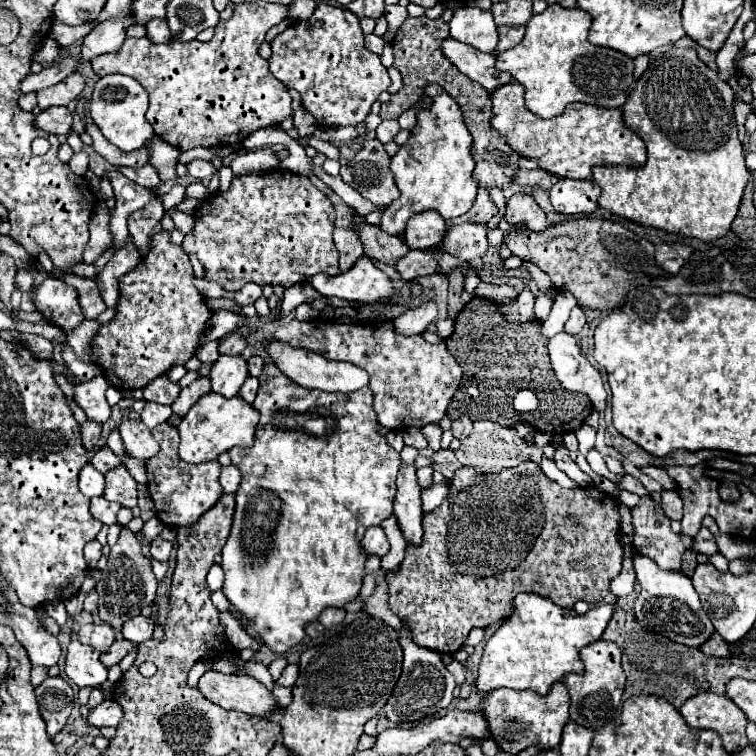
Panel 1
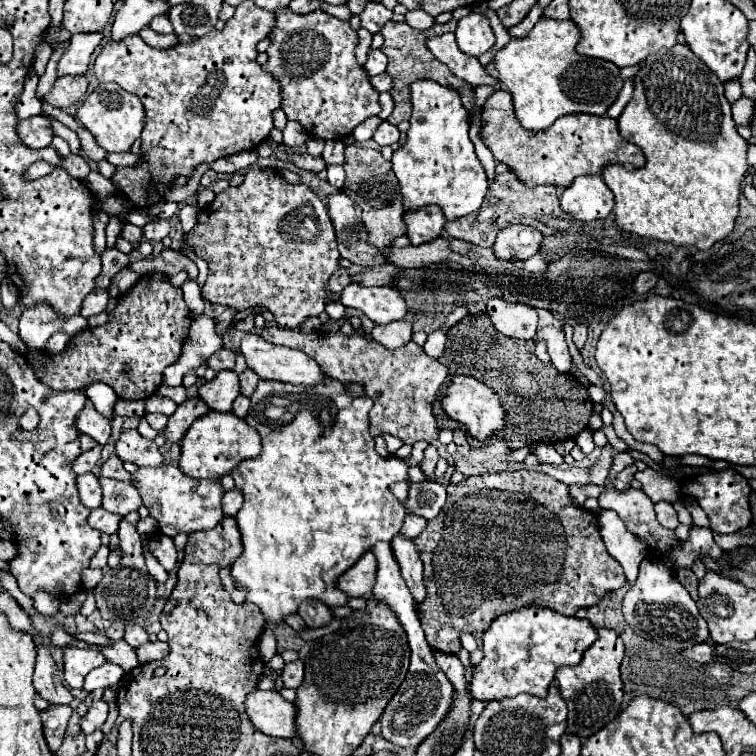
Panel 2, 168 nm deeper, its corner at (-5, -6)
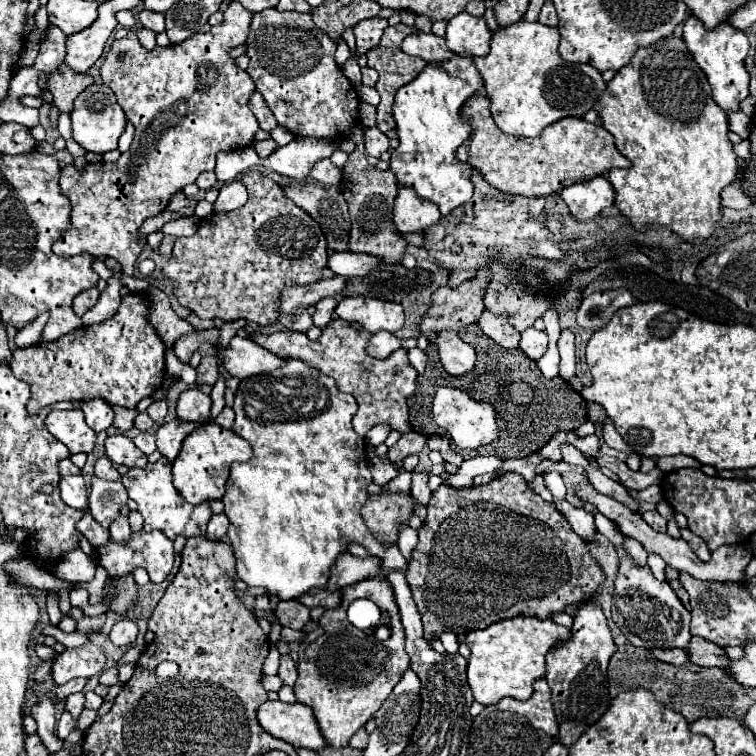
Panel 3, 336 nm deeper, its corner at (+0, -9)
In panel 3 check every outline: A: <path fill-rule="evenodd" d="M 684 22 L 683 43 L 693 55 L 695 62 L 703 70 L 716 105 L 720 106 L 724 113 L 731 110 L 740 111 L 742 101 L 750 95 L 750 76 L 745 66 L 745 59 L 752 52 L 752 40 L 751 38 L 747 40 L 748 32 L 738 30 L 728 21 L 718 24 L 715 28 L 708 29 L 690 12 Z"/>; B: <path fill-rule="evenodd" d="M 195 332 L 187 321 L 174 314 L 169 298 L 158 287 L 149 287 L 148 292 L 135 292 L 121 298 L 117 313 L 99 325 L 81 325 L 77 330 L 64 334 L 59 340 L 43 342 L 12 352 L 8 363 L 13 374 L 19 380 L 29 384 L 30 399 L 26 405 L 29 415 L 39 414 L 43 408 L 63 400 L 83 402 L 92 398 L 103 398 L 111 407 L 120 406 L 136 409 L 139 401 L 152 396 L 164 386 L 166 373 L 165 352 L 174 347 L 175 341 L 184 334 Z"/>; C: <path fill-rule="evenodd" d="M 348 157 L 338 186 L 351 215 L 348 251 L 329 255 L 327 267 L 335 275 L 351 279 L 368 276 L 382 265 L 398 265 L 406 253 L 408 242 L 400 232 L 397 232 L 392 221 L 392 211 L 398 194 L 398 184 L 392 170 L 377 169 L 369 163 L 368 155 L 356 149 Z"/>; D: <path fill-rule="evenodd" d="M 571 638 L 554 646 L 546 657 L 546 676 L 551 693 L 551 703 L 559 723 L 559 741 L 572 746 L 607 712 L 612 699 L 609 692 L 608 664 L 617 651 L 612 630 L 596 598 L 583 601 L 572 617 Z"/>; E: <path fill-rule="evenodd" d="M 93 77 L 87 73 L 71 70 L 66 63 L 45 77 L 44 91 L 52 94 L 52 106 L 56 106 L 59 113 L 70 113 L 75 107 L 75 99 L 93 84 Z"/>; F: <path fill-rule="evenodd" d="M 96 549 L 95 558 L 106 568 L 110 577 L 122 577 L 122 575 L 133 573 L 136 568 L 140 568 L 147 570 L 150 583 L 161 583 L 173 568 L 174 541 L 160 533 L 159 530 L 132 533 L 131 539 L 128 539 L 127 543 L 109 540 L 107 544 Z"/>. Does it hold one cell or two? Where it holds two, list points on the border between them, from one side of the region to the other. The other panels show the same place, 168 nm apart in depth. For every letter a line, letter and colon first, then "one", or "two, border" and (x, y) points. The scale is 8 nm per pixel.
A: one
B: two, border (147, 292), (147, 297), (151, 302), (148, 309), (148, 318), (154, 325), (166, 349)
C: two, border (348, 251), (370, 253), (373, 256), (377, 256), (384, 264)
D: one
E: one
F: one

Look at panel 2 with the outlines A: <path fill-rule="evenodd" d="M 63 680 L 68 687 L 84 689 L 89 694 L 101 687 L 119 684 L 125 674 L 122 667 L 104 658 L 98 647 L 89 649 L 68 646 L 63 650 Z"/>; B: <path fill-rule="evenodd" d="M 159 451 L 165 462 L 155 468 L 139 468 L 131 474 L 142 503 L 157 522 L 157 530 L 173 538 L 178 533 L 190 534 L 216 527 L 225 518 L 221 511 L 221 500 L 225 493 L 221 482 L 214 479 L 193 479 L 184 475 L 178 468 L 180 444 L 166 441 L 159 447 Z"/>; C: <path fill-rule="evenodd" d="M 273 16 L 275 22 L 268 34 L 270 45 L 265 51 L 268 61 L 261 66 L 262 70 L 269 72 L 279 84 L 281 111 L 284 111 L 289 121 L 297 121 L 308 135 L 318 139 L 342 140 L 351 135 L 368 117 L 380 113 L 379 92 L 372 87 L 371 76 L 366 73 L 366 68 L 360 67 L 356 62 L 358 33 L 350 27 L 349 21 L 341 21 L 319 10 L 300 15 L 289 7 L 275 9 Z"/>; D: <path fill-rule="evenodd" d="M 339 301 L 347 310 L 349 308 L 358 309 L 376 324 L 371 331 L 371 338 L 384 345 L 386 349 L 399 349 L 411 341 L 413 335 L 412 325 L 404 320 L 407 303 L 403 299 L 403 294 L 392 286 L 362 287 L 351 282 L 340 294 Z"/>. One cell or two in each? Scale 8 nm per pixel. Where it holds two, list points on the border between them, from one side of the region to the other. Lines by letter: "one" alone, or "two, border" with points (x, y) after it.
A: two, border (106, 661), (92, 668), (83, 677), (83, 687)
B: one
C: one
D: two, border (403, 320), (400, 319), (376, 325)

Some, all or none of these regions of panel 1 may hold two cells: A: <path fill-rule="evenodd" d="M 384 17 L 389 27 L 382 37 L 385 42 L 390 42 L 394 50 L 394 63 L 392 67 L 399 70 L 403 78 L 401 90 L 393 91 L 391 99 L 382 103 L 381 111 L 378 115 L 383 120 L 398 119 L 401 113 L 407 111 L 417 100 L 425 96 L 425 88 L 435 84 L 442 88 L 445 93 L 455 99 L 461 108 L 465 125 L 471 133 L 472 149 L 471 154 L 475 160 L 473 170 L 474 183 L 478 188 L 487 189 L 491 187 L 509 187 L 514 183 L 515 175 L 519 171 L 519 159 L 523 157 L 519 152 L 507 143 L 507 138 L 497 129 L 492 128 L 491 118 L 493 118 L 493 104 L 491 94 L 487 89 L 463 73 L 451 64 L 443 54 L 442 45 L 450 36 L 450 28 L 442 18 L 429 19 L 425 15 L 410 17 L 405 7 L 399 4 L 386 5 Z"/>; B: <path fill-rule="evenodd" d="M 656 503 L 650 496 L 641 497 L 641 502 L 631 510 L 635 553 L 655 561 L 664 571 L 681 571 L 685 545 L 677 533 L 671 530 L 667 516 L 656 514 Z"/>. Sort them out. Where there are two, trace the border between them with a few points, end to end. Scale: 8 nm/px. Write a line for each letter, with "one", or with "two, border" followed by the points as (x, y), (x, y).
A: two, border (409, 17), (400, 25), (389, 41)
B: one

